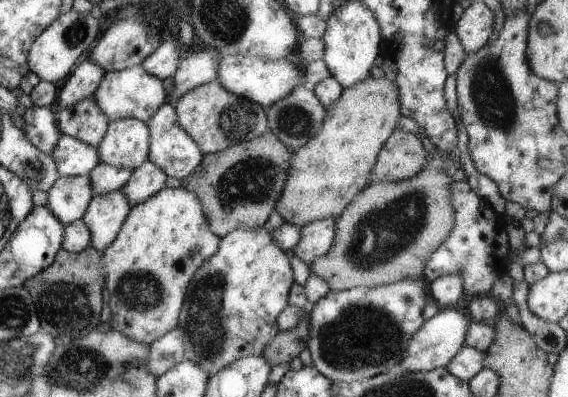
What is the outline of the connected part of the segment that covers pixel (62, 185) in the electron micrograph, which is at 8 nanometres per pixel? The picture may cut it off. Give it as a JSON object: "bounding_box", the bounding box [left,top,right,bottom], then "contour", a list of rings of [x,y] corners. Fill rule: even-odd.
{"bounding_box":[46,174,92,225],"contour":[[[89,174],[80,177],[60,176],[47,191],[46,206],[58,221],[68,225],[82,219],[92,197],[92,181]]]}

